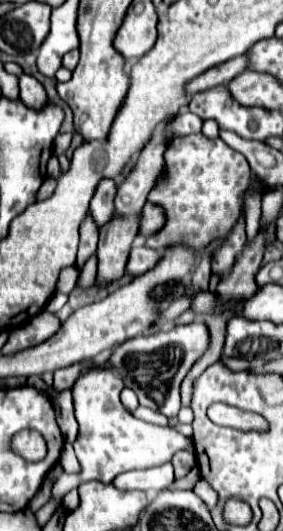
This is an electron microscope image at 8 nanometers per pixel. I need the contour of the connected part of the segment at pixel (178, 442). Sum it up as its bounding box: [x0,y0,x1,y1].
[54,367,190,497]

